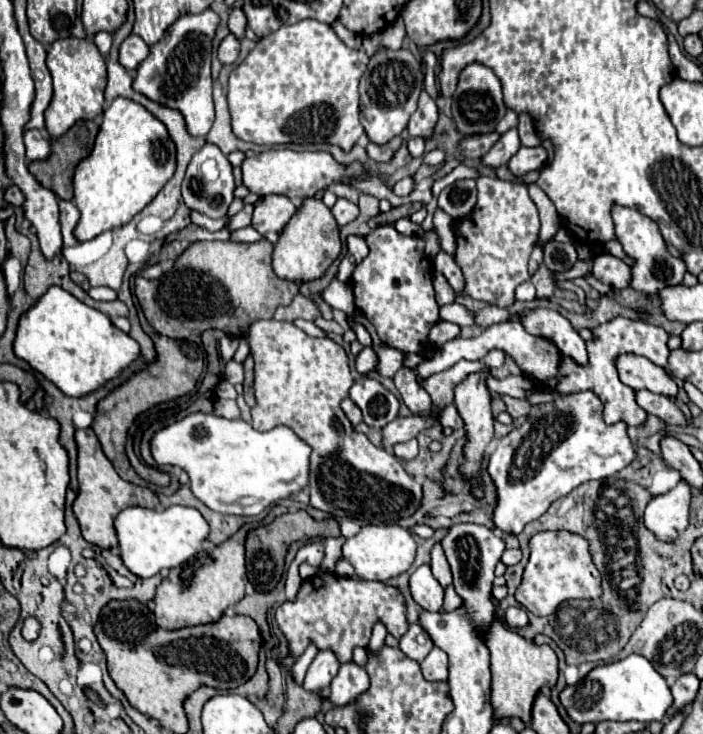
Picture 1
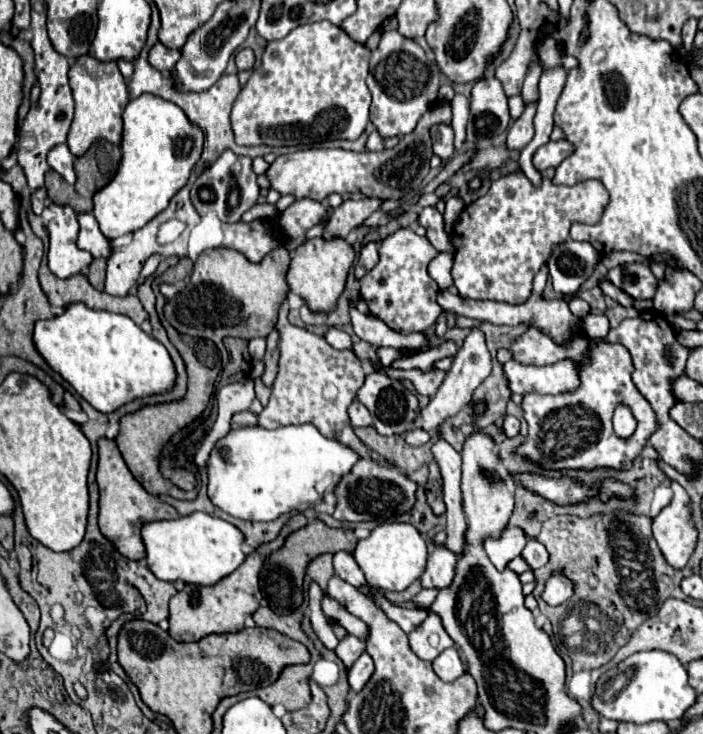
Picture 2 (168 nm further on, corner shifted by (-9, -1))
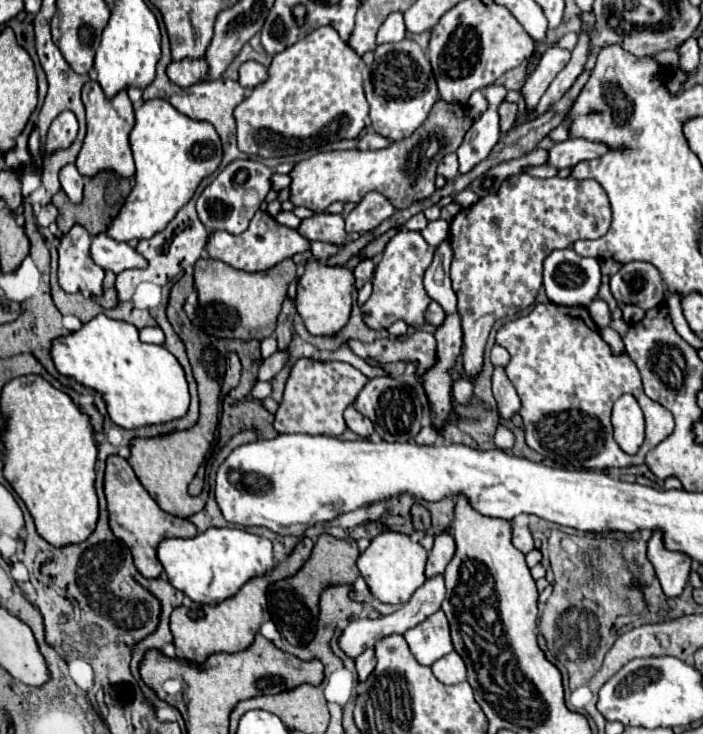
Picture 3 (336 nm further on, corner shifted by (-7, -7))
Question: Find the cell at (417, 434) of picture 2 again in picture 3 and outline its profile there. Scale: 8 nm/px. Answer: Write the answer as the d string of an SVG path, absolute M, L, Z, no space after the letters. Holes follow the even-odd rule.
M425 426L425 428L421 428L421 432L417 434L417 444L435 444L437 442L437 430L433 428L433 426Z

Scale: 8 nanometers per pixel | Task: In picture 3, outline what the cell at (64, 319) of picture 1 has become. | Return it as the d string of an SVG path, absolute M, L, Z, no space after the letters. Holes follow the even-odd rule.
M99 314L91 322L83 324L83 328L79 332L53 340L51 358L63 376L71 376L77 382L101 392L107 402L111 420L121 428L135 430L135 428L143 428L143 426L165 424L165 422L183 418L189 410L191 396L189 396L189 386L185 380L183 366L177 362L177 358L165 346L141 342L137 328L127 322L119 322L105 314Z

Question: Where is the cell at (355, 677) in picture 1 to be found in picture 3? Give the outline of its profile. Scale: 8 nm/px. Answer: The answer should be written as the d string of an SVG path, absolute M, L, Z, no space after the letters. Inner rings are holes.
M369 648L365 650L361 656L357 656L355 664L357 664L357 674L359 674L359 680L367 680L367 676L373 672L375 668L375 650Z

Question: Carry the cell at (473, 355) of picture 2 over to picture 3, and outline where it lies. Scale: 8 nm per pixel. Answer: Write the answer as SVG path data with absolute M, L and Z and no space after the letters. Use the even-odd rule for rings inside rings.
M517 174L507 178L497 194L481 198L477 204L463 208L449 226L449 242L453 248L451 282L459 300L459 316L463 324L463 362L467 374L477 374L483 368L483 350L493 324L499 318L515 316L535 302L543 284L541 264L557 248L571 248L577 240L601 238L611 224L611 210L605 190L599 182L577 178L533 178Z

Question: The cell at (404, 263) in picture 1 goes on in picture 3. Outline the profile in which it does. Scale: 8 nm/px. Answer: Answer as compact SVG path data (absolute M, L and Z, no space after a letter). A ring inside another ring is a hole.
M401 230L395 238L389 240L381 262L375 268L373 278L373 294L361 306L363 320L371 330L381 330L391 326L395 320L405 320L409 326L423 326L425 324L425 310L431 302L423 288L423 272L427 270L429 262L433 260L435 246L427 244L419 232Z

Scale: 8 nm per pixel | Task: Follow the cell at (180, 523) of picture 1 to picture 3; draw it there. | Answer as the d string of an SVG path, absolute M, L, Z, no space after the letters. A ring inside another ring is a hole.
M209 528L189 540L167 538L159 544L159 560L169 582L201 604L219 604L233 598L245 582L267 574L277 566L271 540L239 528Z

